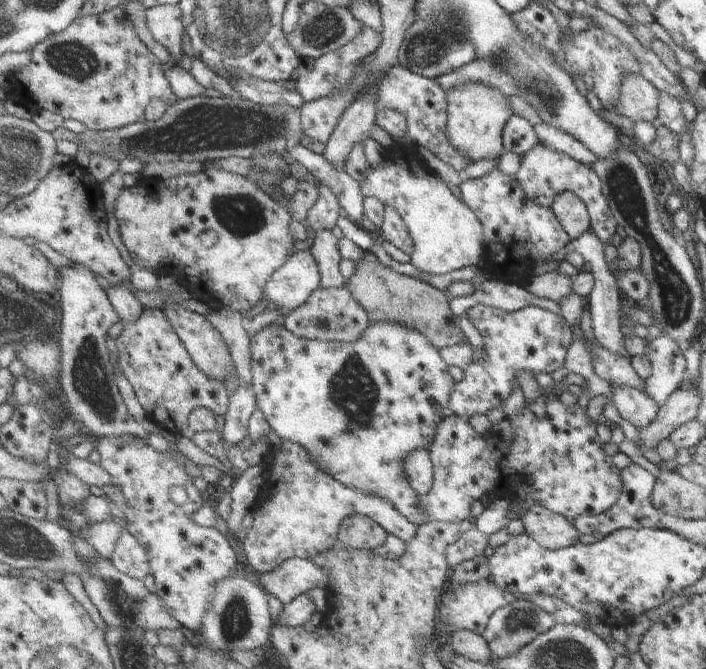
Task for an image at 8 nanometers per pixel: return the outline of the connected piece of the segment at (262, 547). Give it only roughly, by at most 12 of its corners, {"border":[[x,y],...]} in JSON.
{"border":[[299,444],[264,459],[264,495],[242,542],[269,573],[332,550],[365,514],[407,546],[392,502],[327,474]]}

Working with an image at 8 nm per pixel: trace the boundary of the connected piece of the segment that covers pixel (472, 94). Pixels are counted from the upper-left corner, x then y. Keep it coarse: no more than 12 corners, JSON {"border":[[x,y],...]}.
{"border":[[487,84],[448,94],[447,134],[479,162],[499,158],[515,115]]}

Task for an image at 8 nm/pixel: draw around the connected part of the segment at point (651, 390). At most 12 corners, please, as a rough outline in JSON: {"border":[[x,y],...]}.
{"border":[[665,335],[648,343],[641,392],[660,407],[684,380],[685,359]]}

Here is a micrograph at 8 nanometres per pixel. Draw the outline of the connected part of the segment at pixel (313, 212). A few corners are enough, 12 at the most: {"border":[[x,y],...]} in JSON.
{"border":[[331,188],[319,200],[305,221],[311,237],[338,226],[343,208]]}

